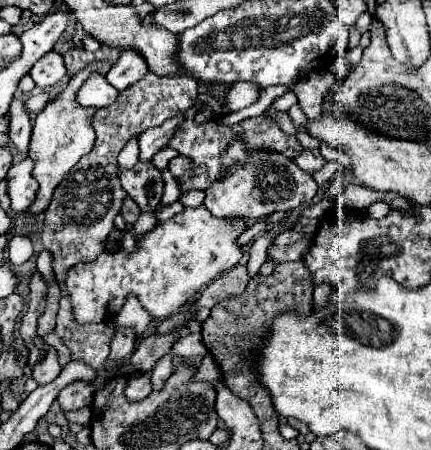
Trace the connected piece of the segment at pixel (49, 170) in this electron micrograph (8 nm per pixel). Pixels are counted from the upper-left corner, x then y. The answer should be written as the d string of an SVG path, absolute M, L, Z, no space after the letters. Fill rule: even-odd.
M103 61L103 63L91 63L89 67L85 67L83 71L79 71L75 77L71 77L67 89L51 103L47 103L47 107L35 117L35 123L33 123L33 137L31 137L31 145L29 145L29 157L33 159L35 163L35 169L33 169L33 177L37 179L39 183L39 191L37 191L37 197L33 201L31 207L25 209L25 225L31 225L35 223L37 215L45 213L45 209L49 207L51 203L51 197L53 197L53 191L55 187L59 185L59 181L65 177L65 173L77 165L77 161L87 155L91 149L93 149L93 143L95 143L95 133L93 133L93 127L89 123L89 117L95 113L95 109L81 109L77 103L75 103L75 91L81 87L81 83L91 75L91 73L101 73L105 75L109 71L111 63Z

